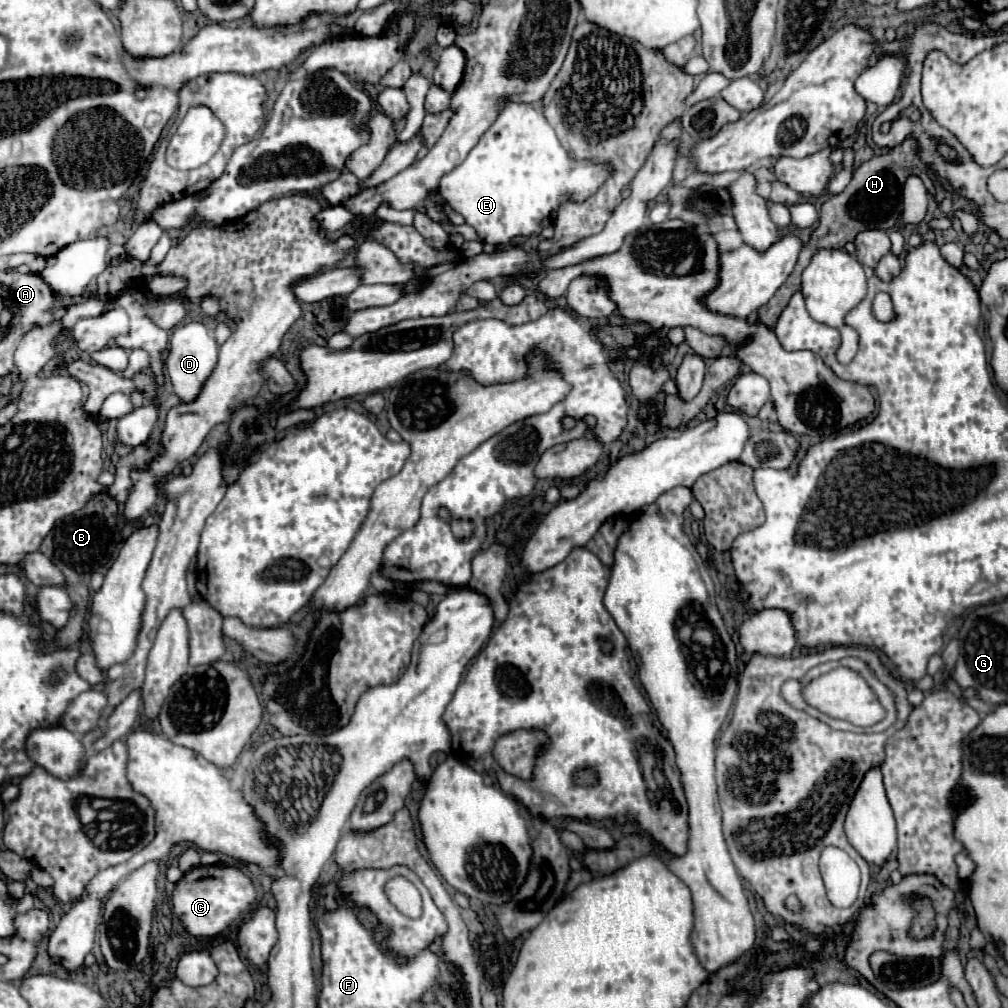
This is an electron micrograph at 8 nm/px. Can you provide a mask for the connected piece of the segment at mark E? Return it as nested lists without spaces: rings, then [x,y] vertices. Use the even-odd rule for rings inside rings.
[[[509,103],[463,165],[441,179],[439,195],[463,215],[483,243],[507,245],[517,235],[539,235],[563,197],[585,201],[603,185],[609,173],[609,167],[569,157],[545,115],[533,105]]]

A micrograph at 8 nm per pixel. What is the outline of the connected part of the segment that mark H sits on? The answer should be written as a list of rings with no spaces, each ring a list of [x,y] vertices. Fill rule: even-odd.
[[[909,139],[905,143],[901,143],[899,147],[895,147],[893,151],[889,151],[885,157],[883,155],[873,157],[873,159],[865,161],[859,169],[855,169],[849,185],[845,187],[845,191],[829,197],[821,205],[819,227],[811,233],[809,241],[803,245],[803,251],[799,253],[799,259],[797,259],[797,265],[795,265],[793,273],[779,287],[779,291],[771,297],[771,301],[765,303],[763,307],[759,307],[757,321],[771,327],[771,329],[775,327],[775,323],[777,323],[781,311],[787,307],[791,295],[801,291],[801,273],[807,267],[807,263],[811,261],[811,257],[815,255],[815,251],[819,251],[819,249],[843,249],[845,243],[853,241],[855,235],[859,231],[865,231],[865,229],[883,229],[883,231],[893,229],[893,225],[899,219],[897,213],[901,213],[903,183],[909,175],[919,175],[923,181],[931,183],[931,173],[925,169],[921,159],[917,157],[915,143],[911,143]]]

